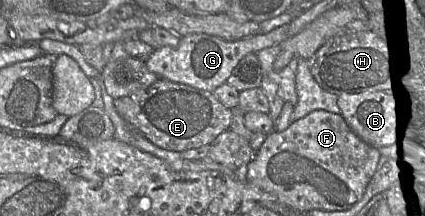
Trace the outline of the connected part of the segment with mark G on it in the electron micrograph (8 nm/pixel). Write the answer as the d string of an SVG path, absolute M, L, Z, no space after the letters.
M282 25L266 34L259 33L236 41L225 41L204 33L189 34L182 36L177 45L153 50L145 65L159 78L212 92L227 81L234 67L244 56L279 44L287 37L288 25Z

